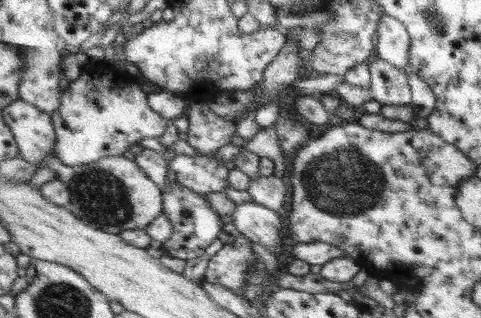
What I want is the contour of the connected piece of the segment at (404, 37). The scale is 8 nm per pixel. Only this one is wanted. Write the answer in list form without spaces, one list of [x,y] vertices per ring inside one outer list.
[[[383,16],[383,20],[379,22],[379,42],[375,46],[375,54],[377,58],[385,60],[387,64],[407,72],[411,70],[409,66],[409,34],[407,30],[399,24],[399,20]]]

